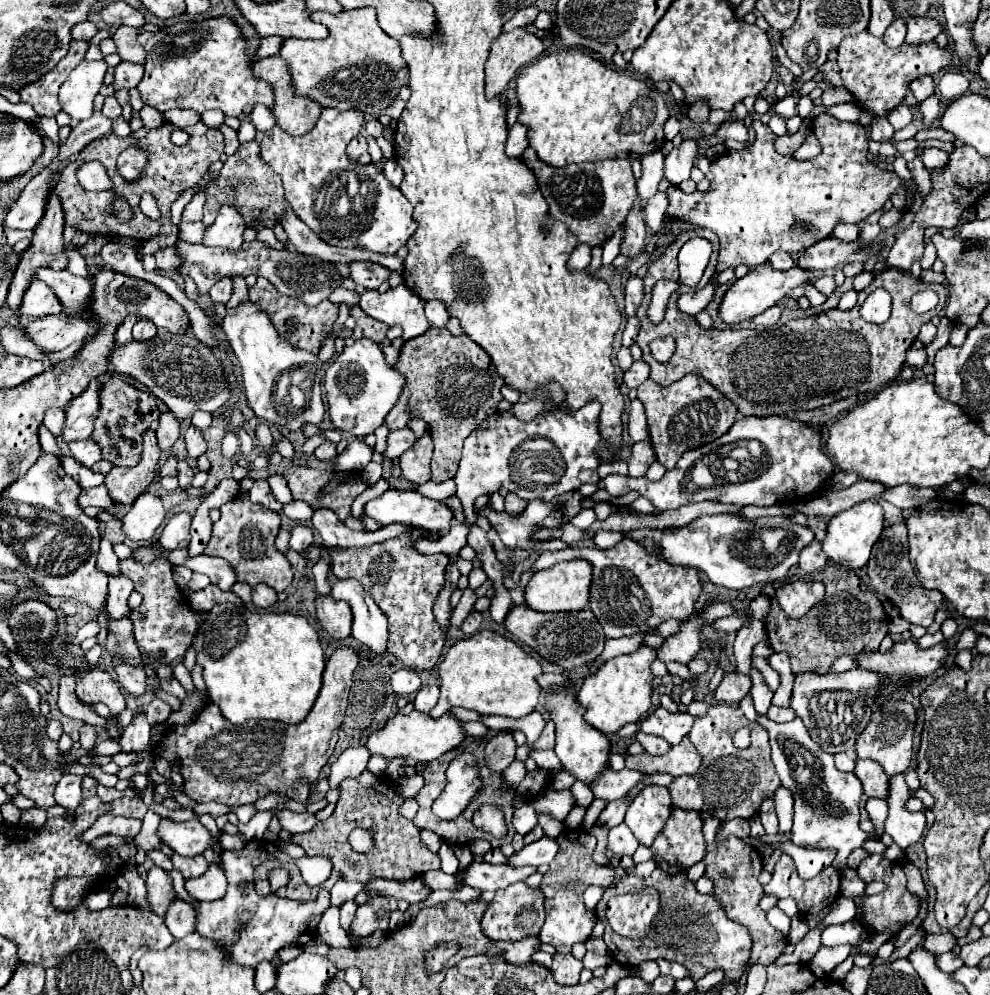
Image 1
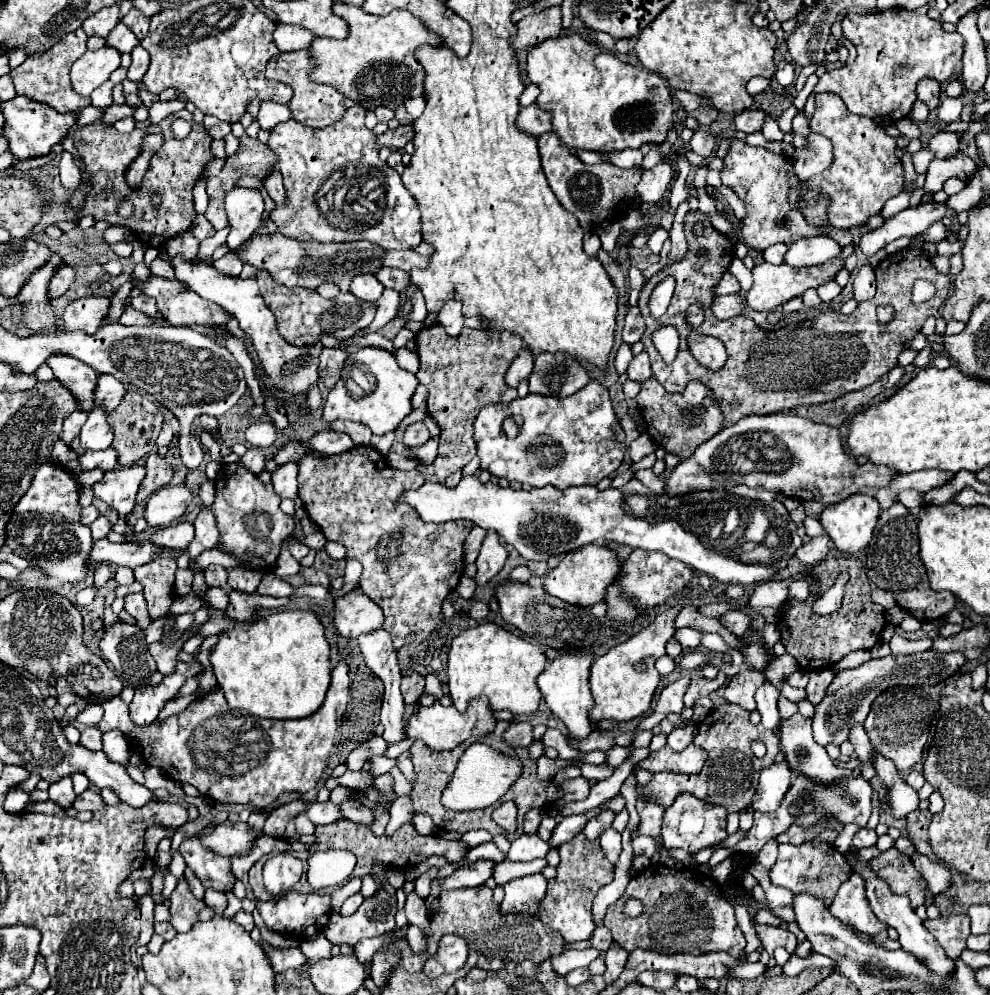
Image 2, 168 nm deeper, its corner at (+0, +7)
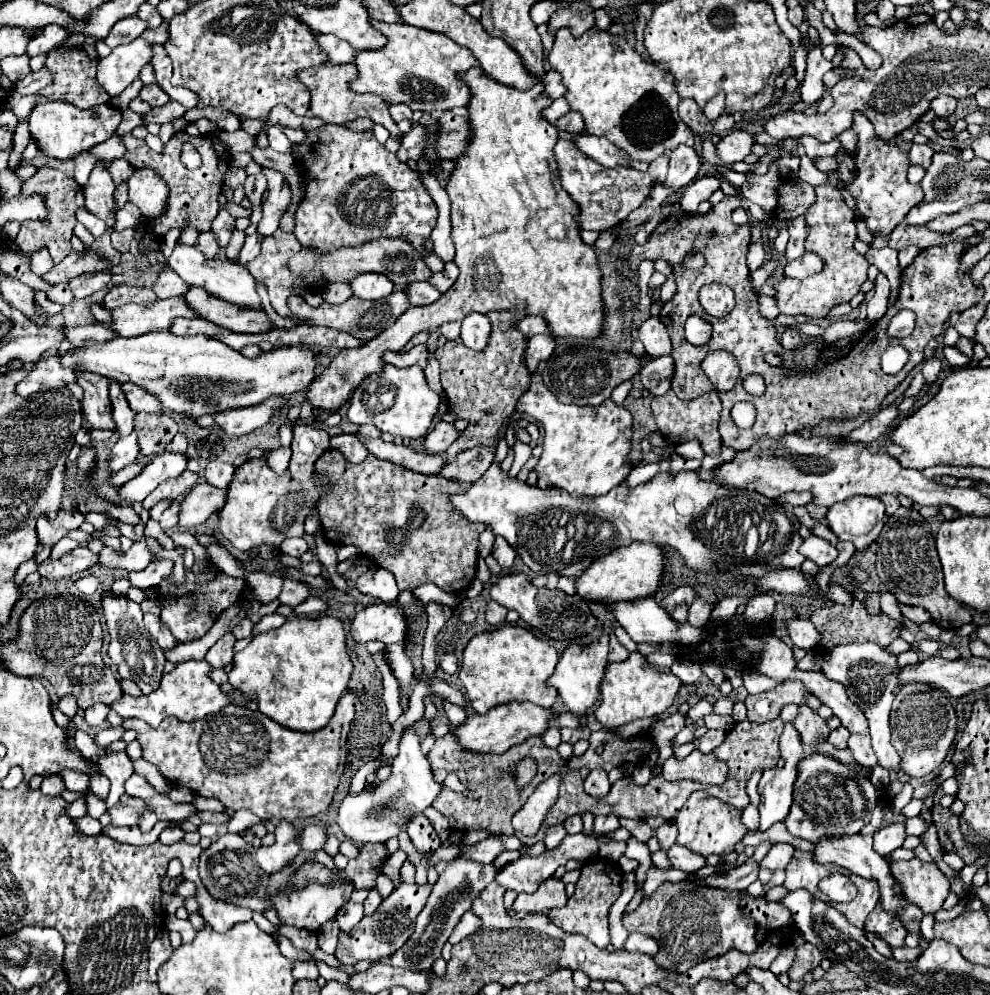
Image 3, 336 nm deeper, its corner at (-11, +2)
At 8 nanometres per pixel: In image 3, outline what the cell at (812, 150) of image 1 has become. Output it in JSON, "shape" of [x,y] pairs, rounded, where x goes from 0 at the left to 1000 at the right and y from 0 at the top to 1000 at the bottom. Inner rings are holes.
{"shape":[[[847,172],[835,174],[835,184],[823,188],[823,204],[813,214],[816,228],[813,251],[831,258],[833,268],[827,276],[815,278],[811,282],[791,278],[783,286],[783,305],[791,317],[811,315],[817,319],[835,319],[841,307],[858,303],[862,296],[866,296],[872,282],[876,280],[878,264],[862,250],[862,244],[866,240],[862,210],[858,210],[845,186],[847,186]]]}

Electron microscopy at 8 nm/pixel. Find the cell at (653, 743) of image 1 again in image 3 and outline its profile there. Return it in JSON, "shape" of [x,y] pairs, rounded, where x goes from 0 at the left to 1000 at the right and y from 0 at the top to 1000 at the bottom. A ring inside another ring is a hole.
{"shape":[[[716,733],[716,735],[708,741],[708,747],[704,749],[704,753],[710,755],[710,757],[718,757],[718,755],[730,745],[730,741],[732,741],[732,735],[730,735],[730,733]]]}

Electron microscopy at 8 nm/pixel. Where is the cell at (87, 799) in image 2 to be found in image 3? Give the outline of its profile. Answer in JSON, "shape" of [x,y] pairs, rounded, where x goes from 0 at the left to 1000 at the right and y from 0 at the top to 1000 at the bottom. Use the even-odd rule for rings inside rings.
{"shape":[[[118,807],[116,811],[110,811],[108,813],[110,821],[112,821],[112,827],[118,831],[118,829],[126,829],[126,831],[132,831],[132,829],[138,829],[138,823],[140,823],[140,817],[134,813],[134,811],[126,811],[122,807]]]}

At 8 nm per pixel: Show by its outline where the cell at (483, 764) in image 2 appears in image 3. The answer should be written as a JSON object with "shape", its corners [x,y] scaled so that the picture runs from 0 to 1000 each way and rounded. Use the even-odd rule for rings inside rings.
{"shape":[[[528,761],[528,765],[524,765],[524,769],[518,773],[518,783],[520,783],[520,789],[524,793],[528,793],[532,787],[538,785],[542,777],[542,769],[540,769],[540,763],[538,761]]]}

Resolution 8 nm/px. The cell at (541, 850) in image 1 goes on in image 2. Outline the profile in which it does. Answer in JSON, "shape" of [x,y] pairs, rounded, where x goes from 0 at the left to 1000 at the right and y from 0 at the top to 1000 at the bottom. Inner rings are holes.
{"shape":[[[590,818],[568,822],[568,824],[564,826],[564,830],[562,830],[562,836],[558,838],[556,850],[558,850],[558,852],[564,852],[566,848],[570,848],[570,846],[578,844],[584,836],[588,836],[588,834],[590,834],[592,826],[594,826],[594,822],[592,822]]]}

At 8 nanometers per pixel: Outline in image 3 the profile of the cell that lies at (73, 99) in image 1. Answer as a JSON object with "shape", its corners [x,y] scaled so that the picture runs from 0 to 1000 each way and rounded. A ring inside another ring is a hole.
{"shape":[[[136,39],[128,45],[120,45],[112,55],[104,57],[98,65],[98,85],[112,97],[118,97],[128,85],[132,85],[146,63],[153,61],[153,45],[146,39]]]}

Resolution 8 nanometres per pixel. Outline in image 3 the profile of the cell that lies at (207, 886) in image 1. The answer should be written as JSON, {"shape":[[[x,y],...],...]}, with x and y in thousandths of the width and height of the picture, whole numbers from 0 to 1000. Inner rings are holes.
{"shape":[[[278,930],[280,934],[280,940],[284,942],[290,942],[300,954],[306,954],[306,956],[312,956],[316,960],[316,964],[320,966],[327,966],[333,972],[343,975],[343,967],[339,964],[338,960],[331,960],[324,956],[322,948],[320,948],[320,942],[318,938],[314,936],[304,936],[304,934],[298,934],[298,932],[290,932],[290,930]]]}

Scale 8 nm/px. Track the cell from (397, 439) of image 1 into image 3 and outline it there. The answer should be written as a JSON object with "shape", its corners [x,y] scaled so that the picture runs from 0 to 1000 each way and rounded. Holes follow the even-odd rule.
{"shape":[[[443,423],[427,441],[427,451],[431,455],[449,455],[449,451],[464,439],[456,425]]]}

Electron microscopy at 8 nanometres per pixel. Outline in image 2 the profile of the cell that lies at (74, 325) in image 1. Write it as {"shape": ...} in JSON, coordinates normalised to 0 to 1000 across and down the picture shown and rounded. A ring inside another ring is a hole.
{"shape":[[[89,297],[75,302],[63,316],[65,332],[83,332],[87,336],[97,336],[109,320],[109,312],[111,302],[105,297]]]}

